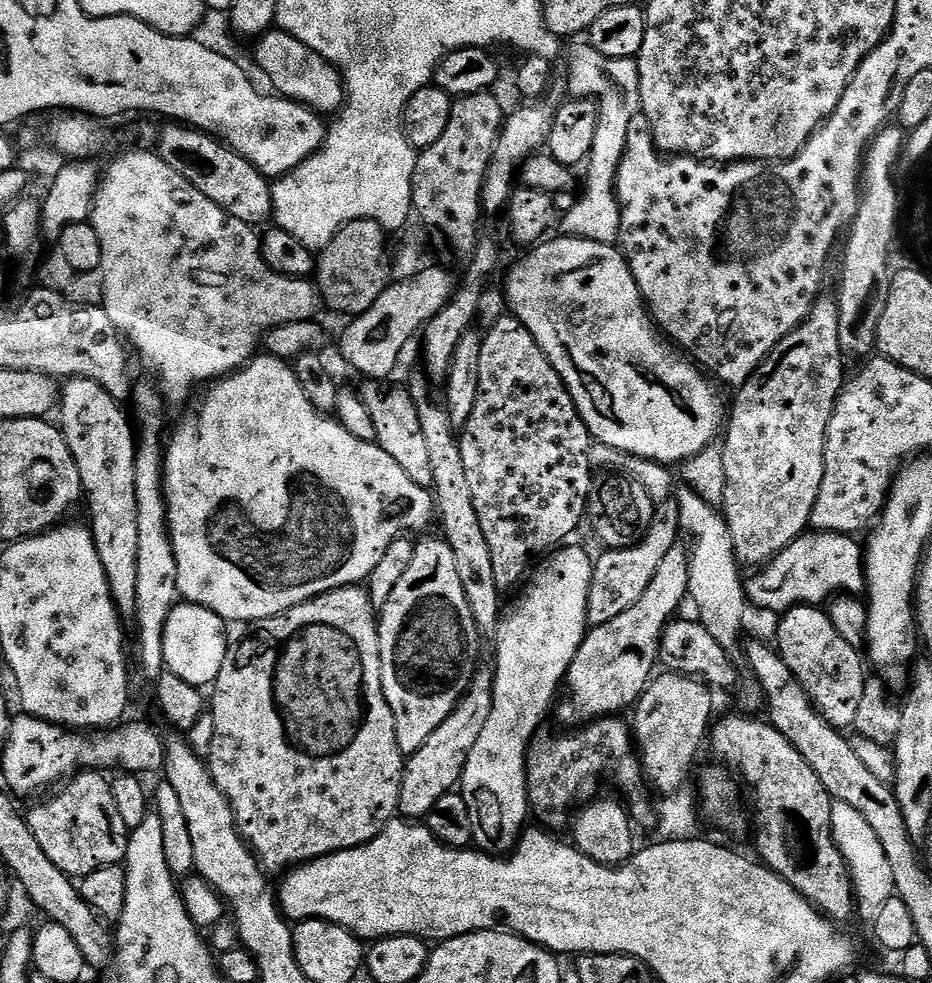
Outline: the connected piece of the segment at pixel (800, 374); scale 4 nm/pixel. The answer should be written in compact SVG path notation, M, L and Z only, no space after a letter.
M824 294L821 295L820 299L812 307L812 313L794 331L786 334L786 338L782 338L782 342L778 342L778 346L774 346L774 350L758 366L758 370L735 393L736 401L733 402L732 408L730 404L730 415L726 420L726 435L723 437L723 440L725 440L724 444L722 443L724 465L726 466L726 484L722 503L722 515L729 526L736 560L745 569L746 567L748 567L748 570L763 568L765 564L771 562L782 550L786 550L786 546L790 546L790 542L794 542L797 538L803 536L806 529L812 523L814 502L818 498L818 490L822 486L822 474L824 473L826 426L830 424L830 414L834 410L836 400L840 397L840 392L844 388L844 381L846 379L844 360L846 360L846 353L841 350L840 343L838 342L838 306L831 295Z

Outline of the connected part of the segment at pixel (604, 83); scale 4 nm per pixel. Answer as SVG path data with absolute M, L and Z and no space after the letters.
M590 46L583 47L574 49L568 56L568 88L575 99L595 103L598 130L594 134L594 146L586 161L588 177L584 180L584 197L561 220L559 217L558 232L562 236L577 236L583 240L615 245L620 239L620 203L616 197L616 175L626 148L626 134L630 134L630 122L635 116L641 115L638 66L633 58L606 58L606 54L598 54L598 50Z

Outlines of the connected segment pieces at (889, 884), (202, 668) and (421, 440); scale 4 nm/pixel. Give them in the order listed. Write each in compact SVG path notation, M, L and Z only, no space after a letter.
M846 801L833 803L830 822L834 842L848 863L848 872L852 876L852 891L856 893L858 916L865 922L874 921L896 890L894 874L890 874L890 862L886 862L886 850L882 850L882 842L878 842L878 834L874 834L870 822L866 822L866 818L862 818L862 814L858 814L858 810L854 810L854 806Z
M187 602L175 606L163 632L163 658L167 671L199 688L213 685L225 662L225 654L230 650L224 628L225 621L205 607Z
M382 380L363 381L358 391L362 402L366 402L366 410L370 410L370 418L374 418L374 430L376 431L375 443L380 445L402 470L406 470L408 477L418 486L431 489L434 482L433 467L430 466L430 455L426 446L426 437L422 434L422 422L418 422L418 410L412 400L411 391L407 387L399 388L393 382Z

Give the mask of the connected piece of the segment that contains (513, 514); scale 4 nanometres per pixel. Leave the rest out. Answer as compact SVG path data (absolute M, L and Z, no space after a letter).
M505 314L483 333L483 337L482 358L478 358L478 398L474 401L474 411L470 413L470 418L464 424L458 439L463 465L466 468L466 482L470 486L471 496L474 497L474 510L478 510L478 522L482 522L486 542L490 545L490 559L492 559L494 565L494 582L500 587L501 593L508 594L508 591L516 583L519 585L529 575L530 569L541 557L561 547L565 542L571 541L568 539L575 534L576 527L580 523L582 525L585 523L588 495L592 489L594 479L594 467L591 462L591 450L594 441L586 422L582 422L582 418L562 382L558 370L554 370L554 366L550 366L546 354L542 354L538 342L532 337L530 330L526 330L526 326L522 321L517 320L511 314Z

